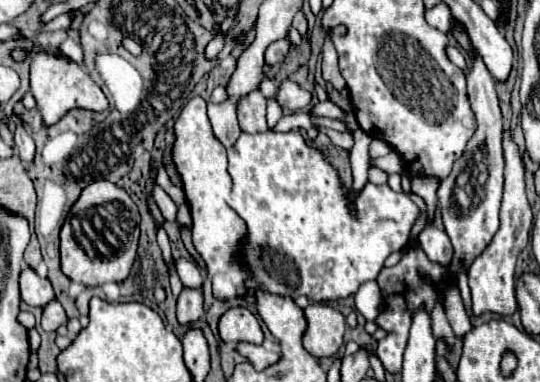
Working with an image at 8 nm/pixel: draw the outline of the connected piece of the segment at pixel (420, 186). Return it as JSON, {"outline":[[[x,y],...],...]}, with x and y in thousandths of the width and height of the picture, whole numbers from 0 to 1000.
{"outline":[[[781,461],[781,471],[763,471],[763,503],[774,508],[793,539],[793,555],[796,555],[793,581],[800,581],[804,550],[807,550],[807,534],[811,534],[807,492],[811,492],[811,471],[789,471],[789,461]]]}

